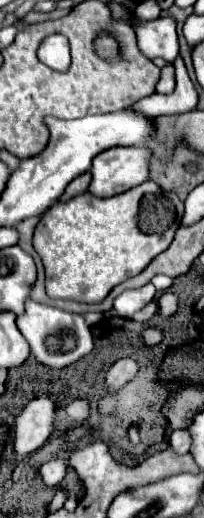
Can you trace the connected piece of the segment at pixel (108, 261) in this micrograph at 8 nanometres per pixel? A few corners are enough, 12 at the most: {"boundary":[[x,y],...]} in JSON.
{"boundary":[[144,182],[56,202],[46,294],[88,304],[170,246],[182,200]]}

